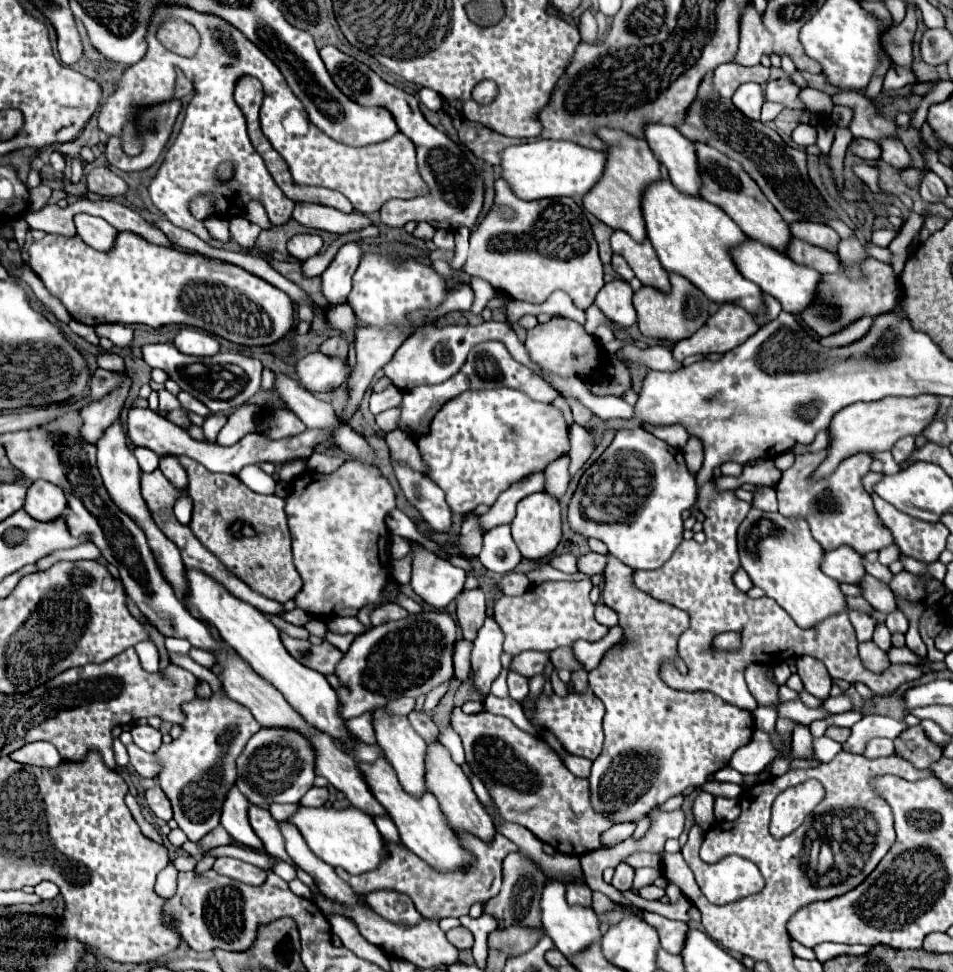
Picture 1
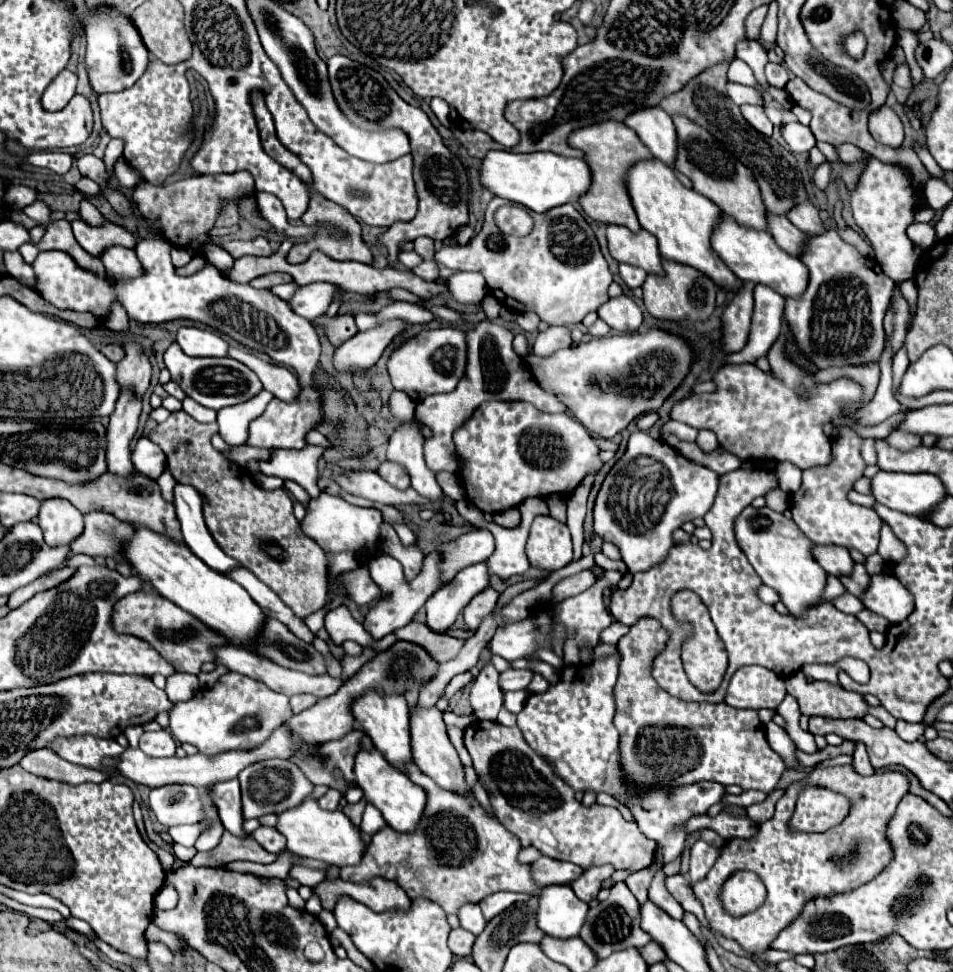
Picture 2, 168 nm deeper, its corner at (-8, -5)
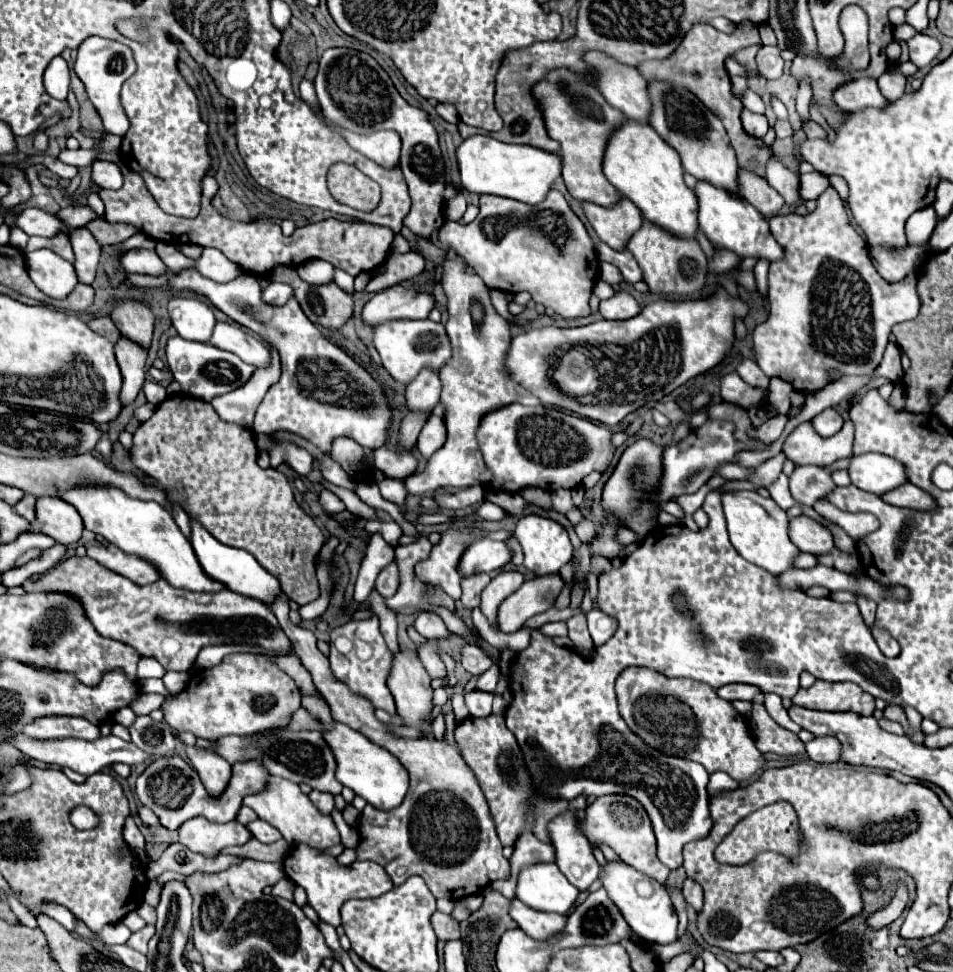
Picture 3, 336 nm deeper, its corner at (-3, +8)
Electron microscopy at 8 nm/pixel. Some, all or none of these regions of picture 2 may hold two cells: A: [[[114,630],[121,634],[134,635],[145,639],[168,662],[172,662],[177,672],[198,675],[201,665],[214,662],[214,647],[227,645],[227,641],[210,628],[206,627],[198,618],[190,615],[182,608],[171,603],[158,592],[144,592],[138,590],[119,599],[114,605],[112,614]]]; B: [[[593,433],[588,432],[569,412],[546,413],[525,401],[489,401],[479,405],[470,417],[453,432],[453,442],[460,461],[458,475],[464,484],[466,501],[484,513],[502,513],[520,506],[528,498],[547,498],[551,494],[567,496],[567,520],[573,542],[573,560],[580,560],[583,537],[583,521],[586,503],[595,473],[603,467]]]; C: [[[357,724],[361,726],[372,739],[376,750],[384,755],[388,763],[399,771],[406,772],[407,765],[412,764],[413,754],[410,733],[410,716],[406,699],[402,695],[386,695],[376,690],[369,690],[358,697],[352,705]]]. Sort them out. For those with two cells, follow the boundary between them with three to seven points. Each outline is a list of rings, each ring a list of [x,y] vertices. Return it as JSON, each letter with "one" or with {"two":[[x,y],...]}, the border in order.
{"A":"one","B":{"two":[[594,474],[588,473],[567,496]]},"C":"one"}

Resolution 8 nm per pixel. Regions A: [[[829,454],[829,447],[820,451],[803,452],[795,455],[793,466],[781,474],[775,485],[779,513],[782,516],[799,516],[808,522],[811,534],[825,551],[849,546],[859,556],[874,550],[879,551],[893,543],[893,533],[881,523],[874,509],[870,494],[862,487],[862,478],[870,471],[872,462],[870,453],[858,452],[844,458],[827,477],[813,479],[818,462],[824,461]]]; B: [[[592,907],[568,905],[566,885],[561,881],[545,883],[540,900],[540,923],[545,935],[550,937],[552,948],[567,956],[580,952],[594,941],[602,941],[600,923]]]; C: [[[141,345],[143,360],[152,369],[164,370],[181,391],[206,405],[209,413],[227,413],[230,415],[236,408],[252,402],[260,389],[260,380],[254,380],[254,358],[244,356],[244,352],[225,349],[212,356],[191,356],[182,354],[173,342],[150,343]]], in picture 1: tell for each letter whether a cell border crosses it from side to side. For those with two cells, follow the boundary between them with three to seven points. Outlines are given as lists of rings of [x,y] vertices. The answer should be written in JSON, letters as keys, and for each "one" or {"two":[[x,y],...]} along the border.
{"A":"one","B":"one","C":"one"}

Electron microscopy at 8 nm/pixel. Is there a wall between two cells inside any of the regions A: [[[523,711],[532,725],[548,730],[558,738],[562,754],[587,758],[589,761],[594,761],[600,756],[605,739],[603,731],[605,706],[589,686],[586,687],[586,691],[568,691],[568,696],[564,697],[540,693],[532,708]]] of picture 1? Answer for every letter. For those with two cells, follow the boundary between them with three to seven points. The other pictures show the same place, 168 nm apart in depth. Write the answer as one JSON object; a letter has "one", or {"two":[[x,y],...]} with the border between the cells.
{"A":"one"}

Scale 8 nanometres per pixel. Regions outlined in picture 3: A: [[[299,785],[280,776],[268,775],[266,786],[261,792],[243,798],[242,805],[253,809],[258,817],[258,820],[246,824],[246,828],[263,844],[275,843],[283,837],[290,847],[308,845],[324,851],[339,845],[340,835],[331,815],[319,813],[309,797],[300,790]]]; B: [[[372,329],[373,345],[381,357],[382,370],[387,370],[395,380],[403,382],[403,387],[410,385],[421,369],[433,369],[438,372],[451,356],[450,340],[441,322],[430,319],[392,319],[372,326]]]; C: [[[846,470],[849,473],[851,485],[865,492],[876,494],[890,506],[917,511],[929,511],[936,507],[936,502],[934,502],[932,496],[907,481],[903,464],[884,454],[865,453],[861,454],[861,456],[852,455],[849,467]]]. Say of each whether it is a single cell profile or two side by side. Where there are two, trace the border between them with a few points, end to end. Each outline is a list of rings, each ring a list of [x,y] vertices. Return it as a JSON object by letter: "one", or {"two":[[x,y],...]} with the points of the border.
{"A":{"two":[[258,819],[268,821],[282,836]]},"B":"one","C":{"two":[[907,481],[893,488],[879,496]]}}

